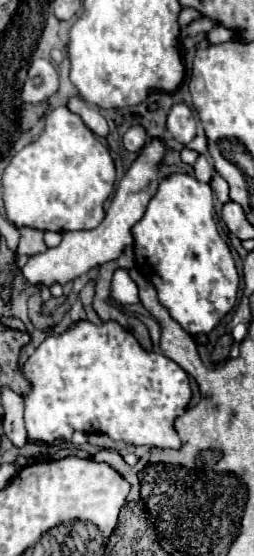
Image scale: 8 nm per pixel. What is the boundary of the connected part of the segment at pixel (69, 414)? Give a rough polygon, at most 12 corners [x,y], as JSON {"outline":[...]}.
{"outline":[[117,323],[23,365],[31,441],[177,449],[187,373]]}

